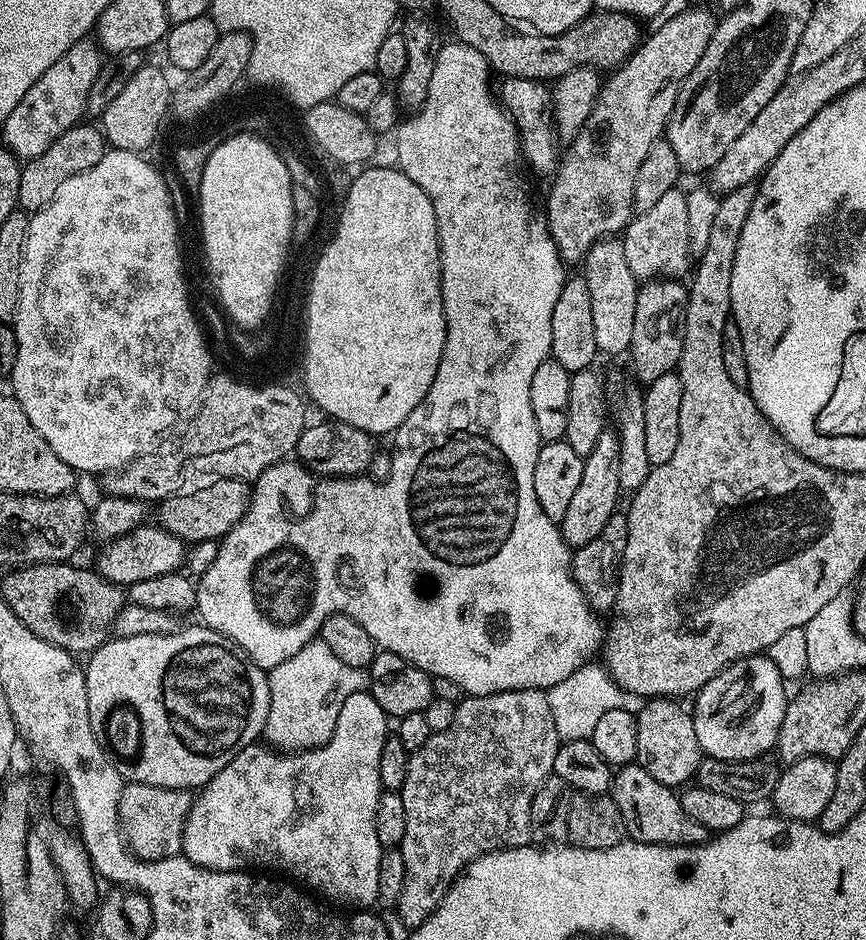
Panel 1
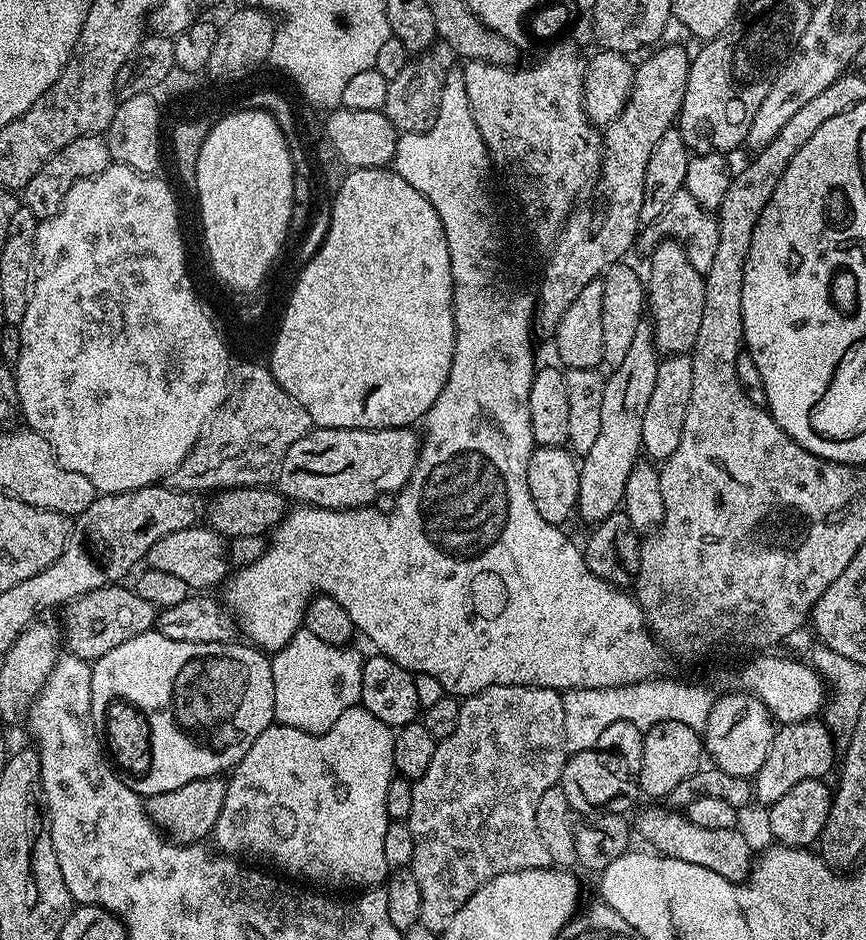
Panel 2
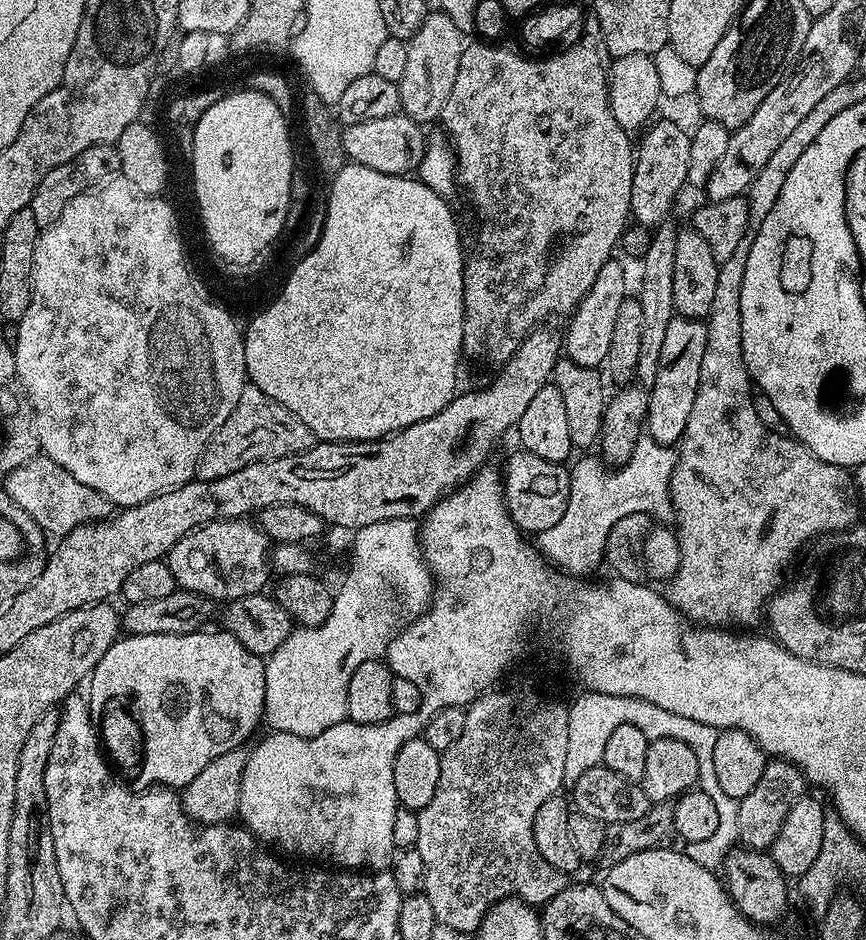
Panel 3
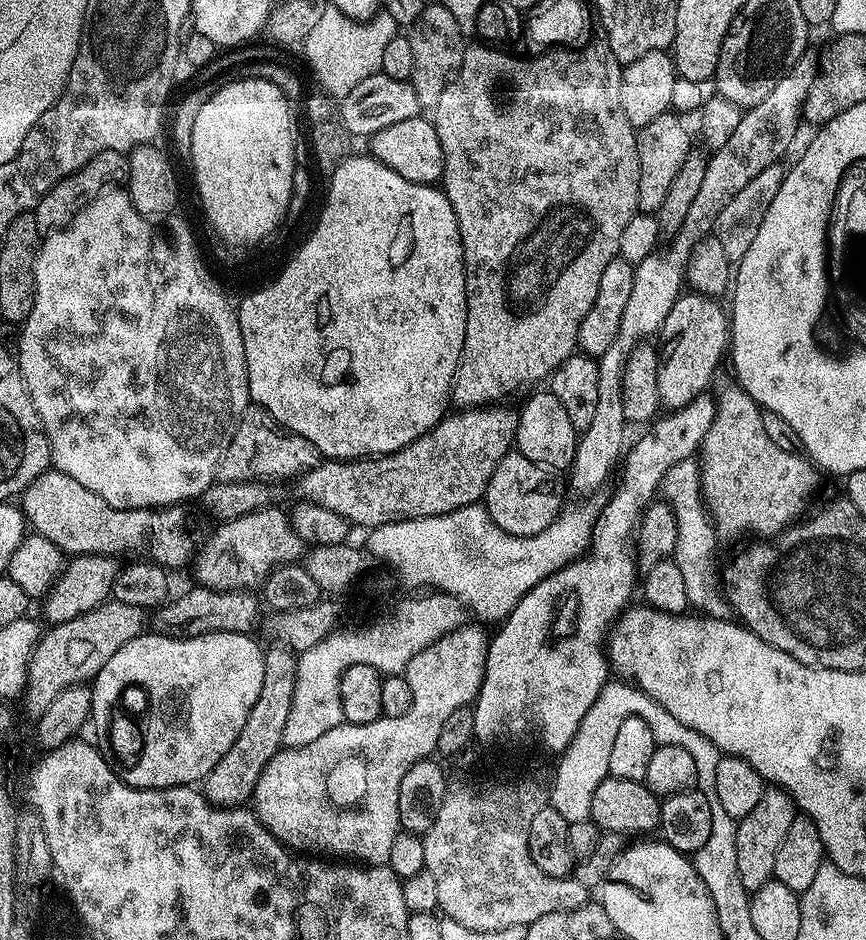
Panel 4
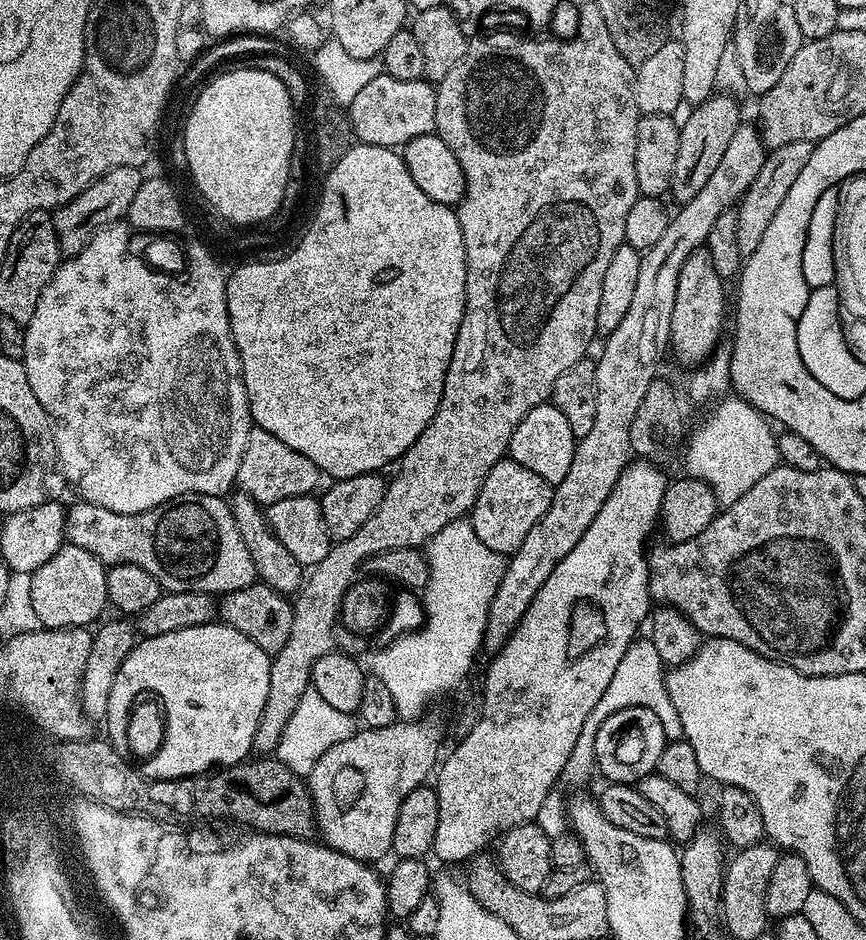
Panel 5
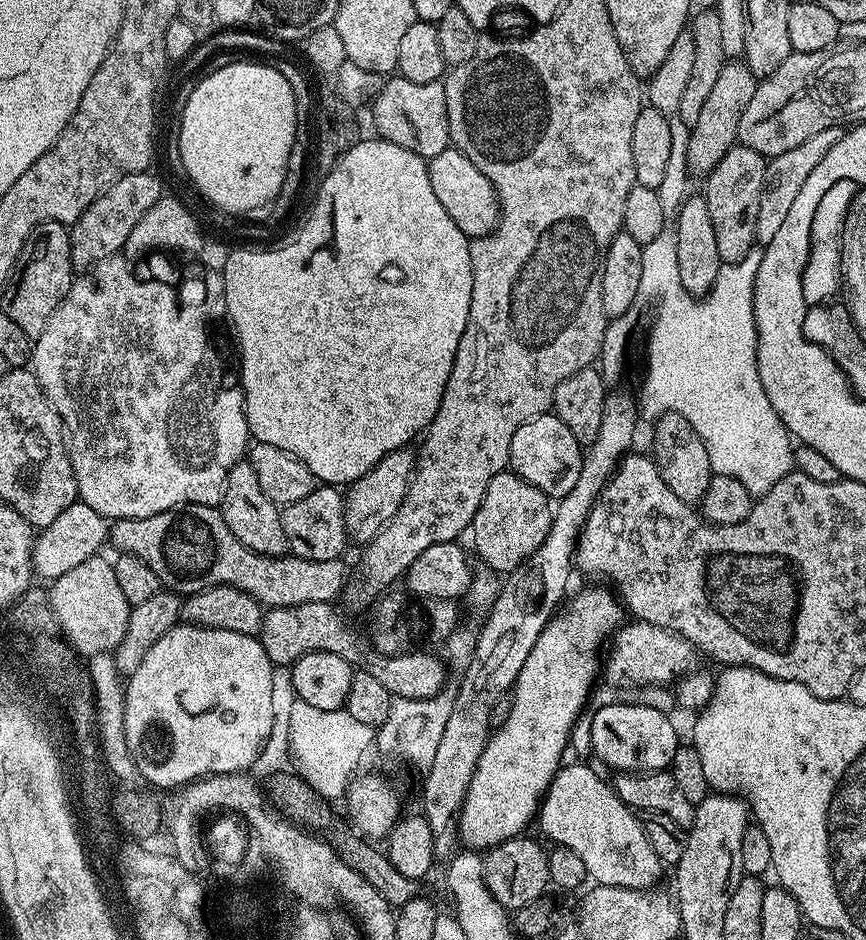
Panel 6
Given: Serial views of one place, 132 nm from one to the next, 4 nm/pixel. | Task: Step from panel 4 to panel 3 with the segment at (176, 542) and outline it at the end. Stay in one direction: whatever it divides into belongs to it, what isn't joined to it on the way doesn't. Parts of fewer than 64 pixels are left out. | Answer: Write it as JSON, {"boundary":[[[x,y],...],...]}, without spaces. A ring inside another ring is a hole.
{"boundary":[[[38,454],[30,462],[18,466],[10,475],[3,477],[2,486],[10,494],[13,502],[49,537],[62,538],[70,534],[78,526],[83,524],[95,524],[103,522],[113,515],[114,506],[98,490],[90,490],[90,486],[82,486],[70,470],[62,470],[58,462],[54,462],[49,456]]]}

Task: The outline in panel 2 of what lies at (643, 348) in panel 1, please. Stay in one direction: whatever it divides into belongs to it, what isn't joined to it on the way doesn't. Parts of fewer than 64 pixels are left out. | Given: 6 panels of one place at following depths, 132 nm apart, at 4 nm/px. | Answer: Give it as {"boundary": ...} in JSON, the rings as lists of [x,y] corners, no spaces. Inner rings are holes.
{"boundary":[[[664,238],[651,249],[652,265],[646,272],[646,312],[652,321],[652,333],[657,353],[664,356],[682,356],[691,353],[698,338],[698,322],[702,322],[702,305],[705,301],[704,273],[694,270],[686,250],[677,240]]]}

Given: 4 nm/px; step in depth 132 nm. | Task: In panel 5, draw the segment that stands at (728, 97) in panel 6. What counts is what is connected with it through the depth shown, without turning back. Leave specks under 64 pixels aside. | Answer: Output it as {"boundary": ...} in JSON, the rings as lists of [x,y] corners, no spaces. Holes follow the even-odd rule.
{"boundary":[[[713,94],[706,102],[693,107],[686,126],[680,128],[678,159],[674,161],[674,178],[670,178],[670,186],[668,187],[671,199],[676,199],[675,203],[677,205],[688,204],[690,198],[695,198],[701,192],[702,186],[706,186],[710,174],[714,174],[718,162],[722,162],[722,154],[726,154],[726,146],[729,145],[730,138],[734,138],[734,130],[738,130],[738,126],[742,123],[740,108],[736,104],[739,104],[737,97]]]}

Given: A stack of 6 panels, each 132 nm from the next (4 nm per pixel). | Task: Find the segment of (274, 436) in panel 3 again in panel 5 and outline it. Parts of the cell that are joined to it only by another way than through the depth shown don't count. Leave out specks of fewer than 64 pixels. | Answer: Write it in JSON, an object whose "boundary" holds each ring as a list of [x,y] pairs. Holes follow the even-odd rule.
{"boundary":[[[253,427],[246,438],[246,450],[242,450],[242,458],[238,466],[236,484],[239,491],[250,494],[261,506],[274,502],[282,502],[282,498],[295,496],[311,496],[321,487],[322,473],[306,454],[298,454],[298,450],[290,450],[286,442],[278,442],[274,434],[266,434],[266,430]]]}

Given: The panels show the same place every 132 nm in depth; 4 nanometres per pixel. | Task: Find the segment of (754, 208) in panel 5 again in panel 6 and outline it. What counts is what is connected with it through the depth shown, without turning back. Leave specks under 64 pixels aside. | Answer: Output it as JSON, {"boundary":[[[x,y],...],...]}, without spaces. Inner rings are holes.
{"boundary":[[[843,127],[827,128],[818,134],[813,134],[811,138],[806,138],[806,142],[794,146],[794,150],[786,150],[786,154],[778,154],[767,161],[764,170],[764,189],[762,190],[762,203],[758,206],[758,218],[756,219],[756,239],[761,245],[770,242],[774,234],[782,227],[782,221],[790,215],[790,209],[794,207],[794,202],[798,199],[798,190],[802,190],[802,185],[806,178],[826,158],[827,152],[835,146],[844,136]]]}

